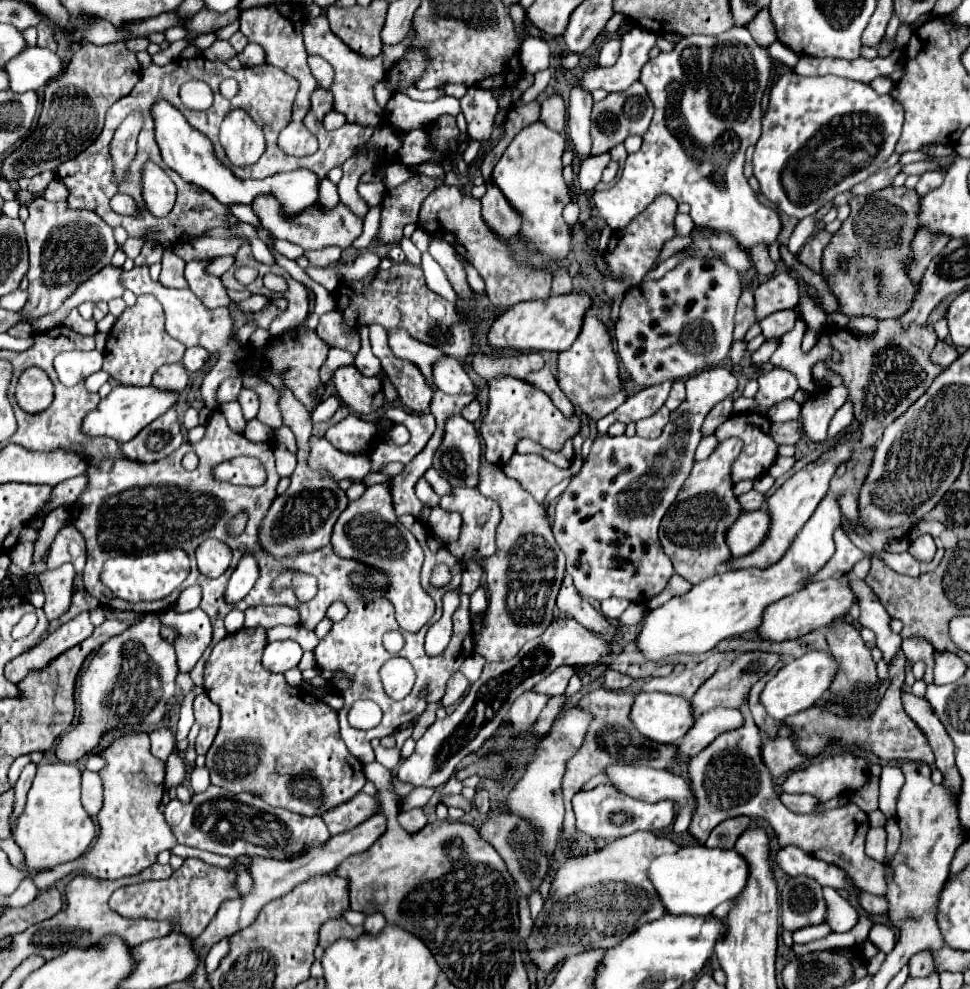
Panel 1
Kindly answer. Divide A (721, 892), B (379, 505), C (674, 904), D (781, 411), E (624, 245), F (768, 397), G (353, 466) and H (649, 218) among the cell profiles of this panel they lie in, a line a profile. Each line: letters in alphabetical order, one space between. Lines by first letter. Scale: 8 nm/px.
A C
B
D
E H
F
G

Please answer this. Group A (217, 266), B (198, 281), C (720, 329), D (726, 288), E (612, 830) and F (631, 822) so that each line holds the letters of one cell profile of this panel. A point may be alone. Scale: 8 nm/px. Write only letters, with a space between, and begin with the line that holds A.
A
B
C D
E F

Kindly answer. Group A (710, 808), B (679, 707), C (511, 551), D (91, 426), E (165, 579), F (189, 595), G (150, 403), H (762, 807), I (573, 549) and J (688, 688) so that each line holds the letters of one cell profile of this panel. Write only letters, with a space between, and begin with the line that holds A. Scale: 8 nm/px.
A H
B
C
D G
E
F
I
J

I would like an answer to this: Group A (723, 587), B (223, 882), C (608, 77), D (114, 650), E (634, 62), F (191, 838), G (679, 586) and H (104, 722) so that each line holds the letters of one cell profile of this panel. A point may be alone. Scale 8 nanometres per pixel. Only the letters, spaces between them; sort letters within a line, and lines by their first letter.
A
B
C E
D H
F
G

